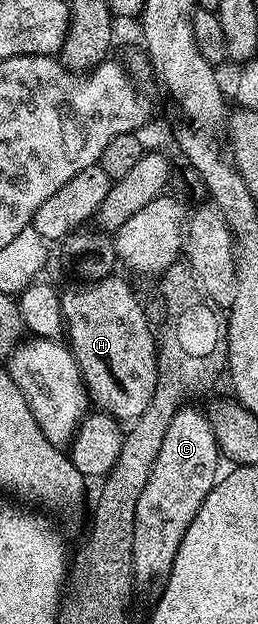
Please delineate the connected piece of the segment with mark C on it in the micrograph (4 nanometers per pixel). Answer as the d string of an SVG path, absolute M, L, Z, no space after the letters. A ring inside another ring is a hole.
M186 403L172 415L160 455L156 455L156 463L152 463L152 475L148 475L140 503L136 503L132 555L134 576L139 582L150 581L153 577L164 579L170 573L184 531L188 531L192 519L196 519L196 511L200 511L200 503L208 499L208 491L220 480L220 454L210 418L203 410L201 413L193 407Z

